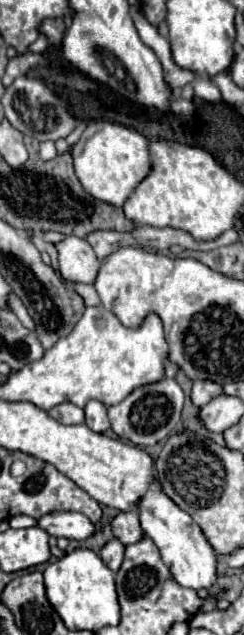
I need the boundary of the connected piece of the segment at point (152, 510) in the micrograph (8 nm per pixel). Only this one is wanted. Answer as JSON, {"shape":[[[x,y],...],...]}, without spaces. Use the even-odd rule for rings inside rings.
{"shape":[[[151,482],[145,496],[137,502],[137,514],[145,536],[149,536],[161,550],[161,558],[183,588],[211,588],[215,584],[215,552],[193,518],[181,510],[163,490],[159,482]]]}

